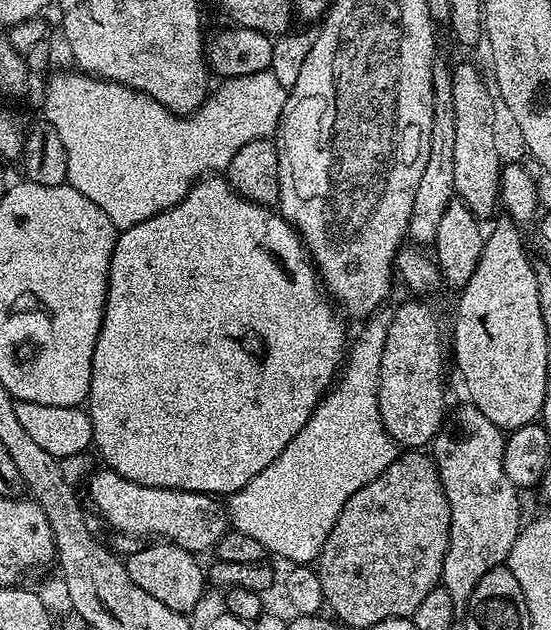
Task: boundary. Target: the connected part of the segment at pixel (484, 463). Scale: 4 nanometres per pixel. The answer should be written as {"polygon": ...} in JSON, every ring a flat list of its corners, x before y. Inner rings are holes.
{"polygon":[[468,402,462,404,462,408,457,408,454,412,452,409,451,419,437,433,431,445,431,455,437,464,443,494,447,494,447,502,451,506,451,530,447,542,447,554,443,558,440,587,445,588,447,594,451,594,451,602,456,605,471,598,477,585,474,578,480,576,483,569,490,572,502,567,508,561,511,546,515,546,515,538,523,527,521,500,517,497,520,496,519,490,511,482,511,478,507,478,507,470,503,470,506,433,497,428,495,422,485,417,474,404]]}

